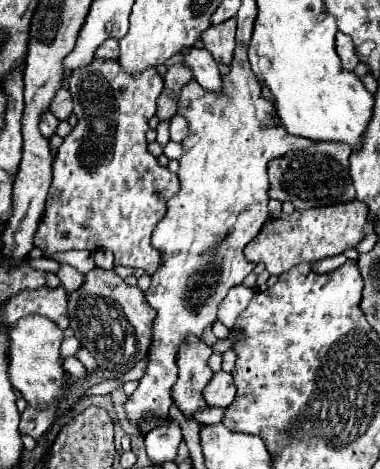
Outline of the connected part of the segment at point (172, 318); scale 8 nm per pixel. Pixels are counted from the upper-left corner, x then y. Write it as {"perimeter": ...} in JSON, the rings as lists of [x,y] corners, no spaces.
{"perimeter":[[[236,47],[234,59],[230,63],[230,73],[224,77],[222,97],[204,91],[196,81],[190,81],[180,93],[178,113],[184,115],[190,125],[188,137],[182,141],[186,151],[180,157],[180,193],[168,201],[168,211],[152,233],[152,245],[162,253],[162,265],[152,275],[152,285],[144,293],[146,301],[156,311],[156,317],[152,321],[152,345],[148,351],[146,373],[138,381],[136,391],[124,403],[124,415],[136,427],[140,427],[148,413],[152,413],[160,421],[168,417],[168,409],[172,405],[170,391],[178,375],[176,355],[180,345],[186,341],[188,335],[202,337],[202,331],[218,319],[216,313],[220,301],[254,269],[254,265],[244,259],[244,247],[260,233],[264,221],[268,219],[268,161],[274,157],[282,157],[286,151],[306,149],[316,143],[304,137],[290,135],[286,127],[276,119],[274,111],[274,103],[264,99],[260,93],[260,83],[250,69],[244,47]]]}

